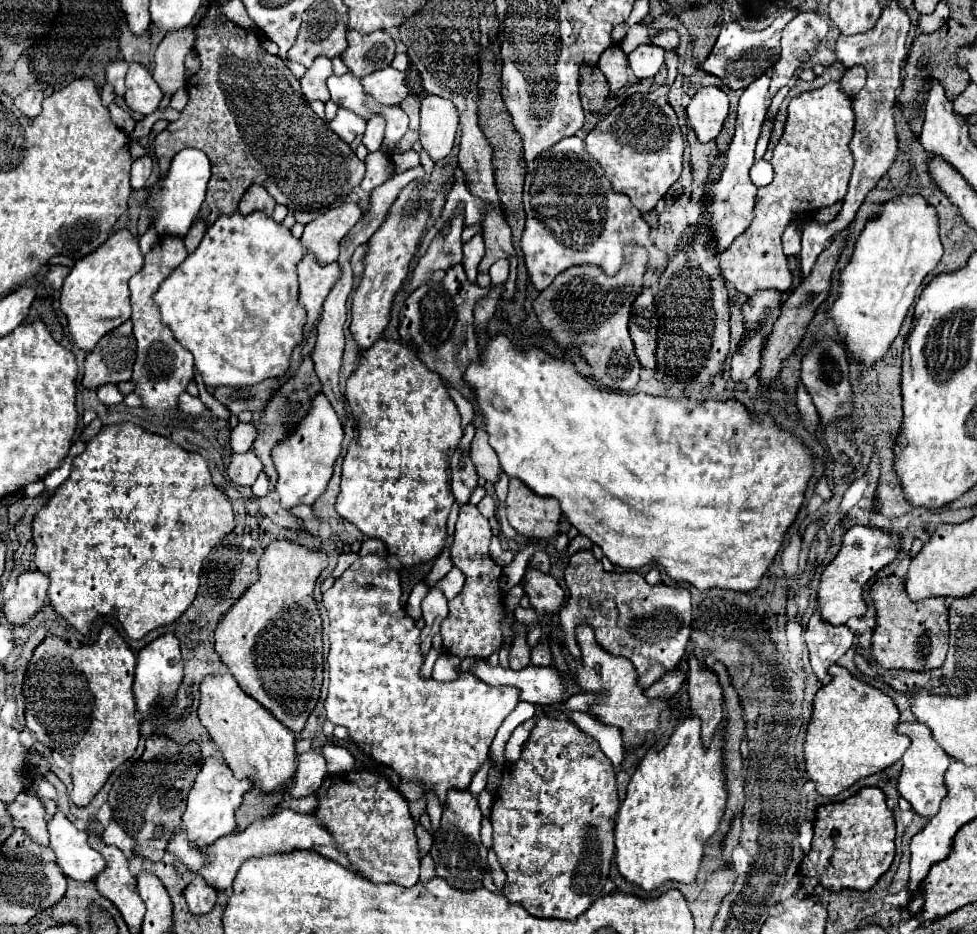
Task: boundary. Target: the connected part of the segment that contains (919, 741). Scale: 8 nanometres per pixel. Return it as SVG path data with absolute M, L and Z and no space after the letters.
M915 721L915 723L899 723L897 729L911 739L911 745L903 755L903 771L899 775L897 789L899 789L901 797L907 799L913 805L913 811L917 815L933 817L939 811L941 801L947 795L947 787L945 787L943 777L945 777L945 773L947 773L947 769L951 765L951 757L933 739L933 733L925 723L919 723L919 721Z

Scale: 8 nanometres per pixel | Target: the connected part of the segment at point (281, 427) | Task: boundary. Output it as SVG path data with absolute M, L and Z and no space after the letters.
M303 357L303 363L301 367L297 369L297 373L287 379L285 383L281 383L281 387L273 393L273 399L269 399L269 403L265 405L263 411L257 413L255 417L255 427L257 427L257 437L253 441L253 451L255 455L263 461L263 471L265 475L269 477L269 483L271 483L271 489L275 487L275 481L277 481L277 471L273 467L273 459L271 459L271 449L281 443L283 439L287 439L295 427L305 419L305 415L311 411L311 399L321 391L321 385L319 385L319 379L313 371L313 361L311 357Z

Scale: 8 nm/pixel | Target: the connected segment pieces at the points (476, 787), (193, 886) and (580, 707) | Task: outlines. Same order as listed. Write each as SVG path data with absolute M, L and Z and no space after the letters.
M487 759L485 767L473 777L473 781L471 781L471 785L469 785L469 791L471 791L475 797L485 789L485 781L487 781L487 771L489 771L489 767L491 767L491 759Z
M197 875L197 879L187 885L185 899L191 915L205 915L215 907L217 891L201 875Z
M580 693L570 697L565 703L565 707L573 711L587 712L589 705L597 699L597 695L591 693Z

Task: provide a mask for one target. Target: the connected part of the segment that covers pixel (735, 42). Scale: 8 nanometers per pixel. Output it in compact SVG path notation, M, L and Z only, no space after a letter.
M789 9L787 13L777 17L773 21L773 25L769 25L763 31L755 31L755 33L749 33L749 31L741 29L739 23L735 23L735 21L723 25L721 33L719 33L715 45L713 45L713 51L701 63L701 69L709 75L719 77L731 89L745 89L749 83L753 83L753 79L761 77L777 61L777 55L779 55L777 45L779 45L779 39L781 39L781 31L795 15L797 15L797 11Z

